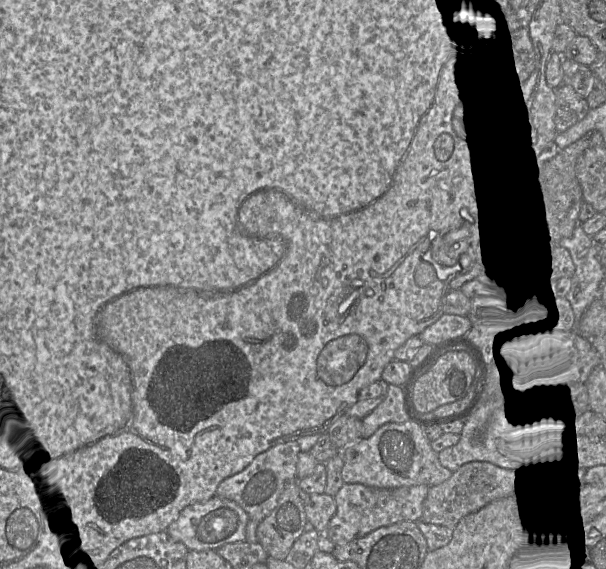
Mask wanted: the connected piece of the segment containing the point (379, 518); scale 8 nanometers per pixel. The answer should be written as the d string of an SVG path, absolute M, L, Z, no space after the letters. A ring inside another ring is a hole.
M344 483L334 496L337 509L326 532L322 534L323 544L331 542L335 546L344 545L383 526L400 521L419 521L429 488L427 485L413 485L384 489L359 483Z

